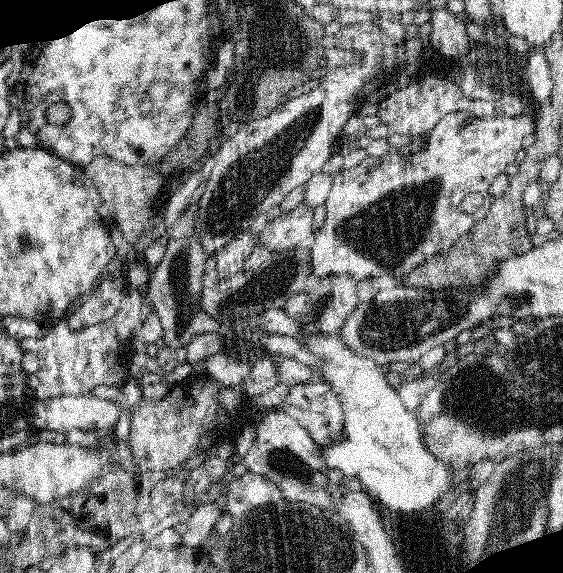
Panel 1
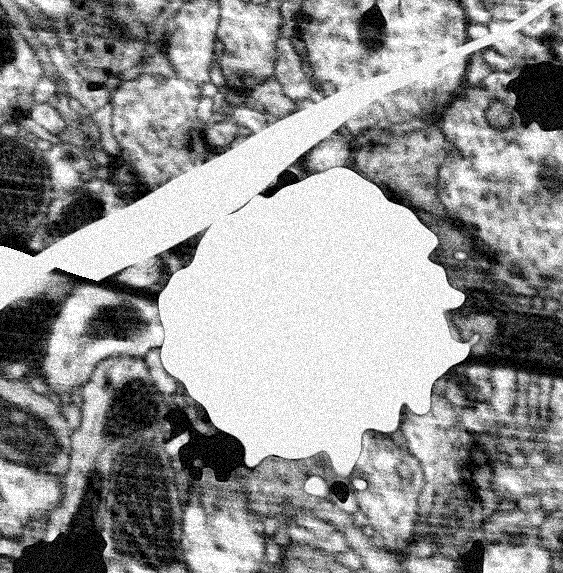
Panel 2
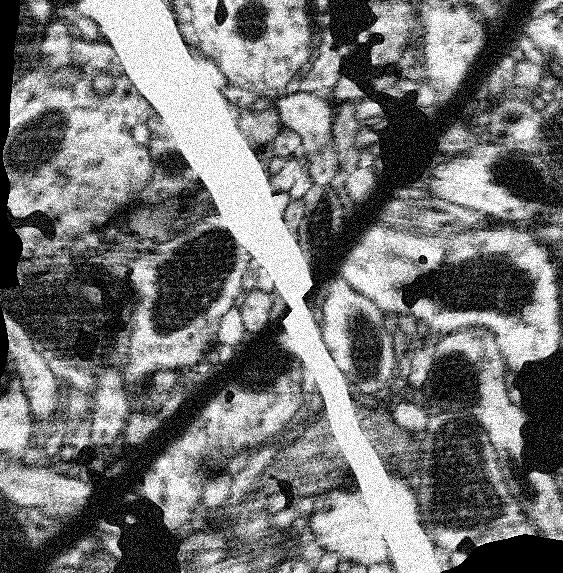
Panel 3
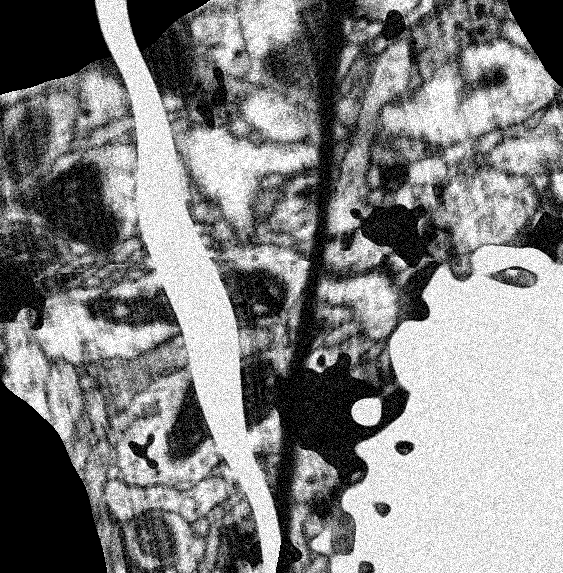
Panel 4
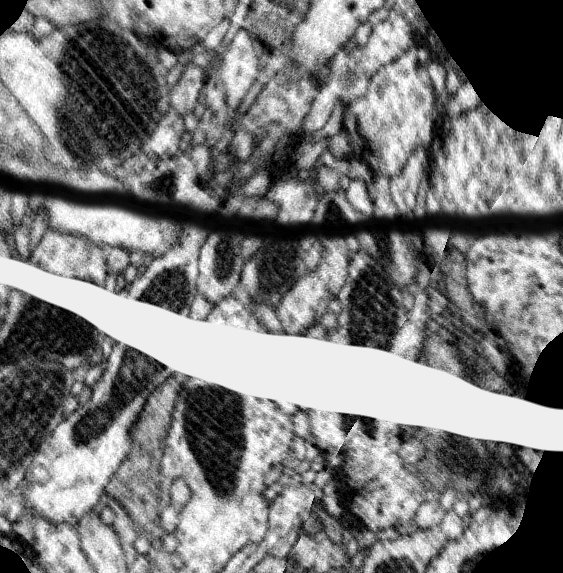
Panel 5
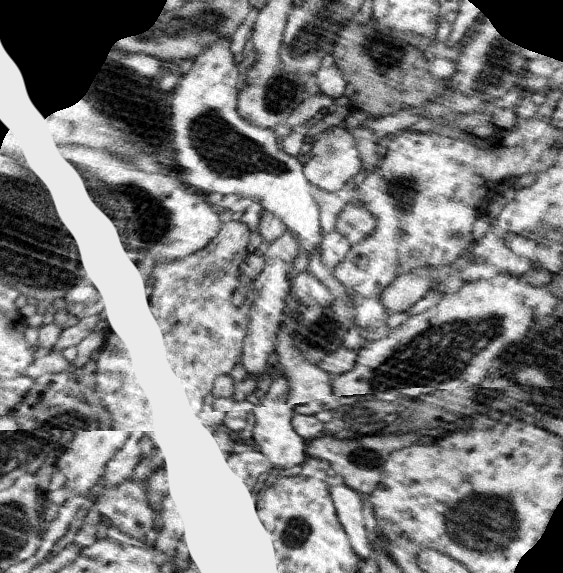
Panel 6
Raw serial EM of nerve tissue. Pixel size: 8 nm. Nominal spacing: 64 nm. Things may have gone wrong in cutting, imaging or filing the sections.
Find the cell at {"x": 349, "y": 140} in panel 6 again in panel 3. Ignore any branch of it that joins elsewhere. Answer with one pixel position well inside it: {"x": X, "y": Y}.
{"x": 358, "y": 346}

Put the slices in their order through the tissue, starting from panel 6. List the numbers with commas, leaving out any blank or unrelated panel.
6, 3, 2, 1, 5, 4

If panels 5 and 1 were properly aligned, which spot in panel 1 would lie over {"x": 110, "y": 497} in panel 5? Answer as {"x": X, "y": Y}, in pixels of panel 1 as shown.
{"x": 530, "y": 238}

